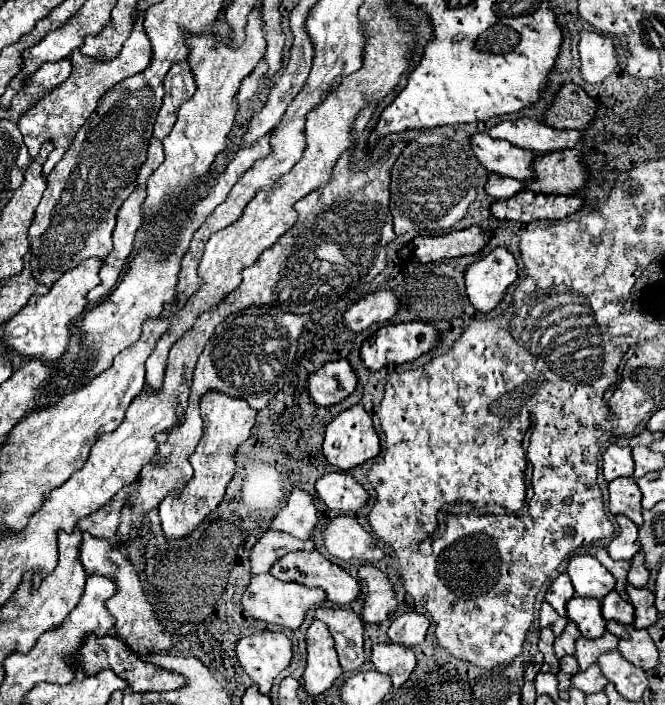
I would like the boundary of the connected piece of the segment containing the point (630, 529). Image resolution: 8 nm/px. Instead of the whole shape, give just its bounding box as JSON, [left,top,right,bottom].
[607,516,639,560]

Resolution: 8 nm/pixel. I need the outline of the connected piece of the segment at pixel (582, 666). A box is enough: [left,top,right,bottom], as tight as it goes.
[575,632,617,670]

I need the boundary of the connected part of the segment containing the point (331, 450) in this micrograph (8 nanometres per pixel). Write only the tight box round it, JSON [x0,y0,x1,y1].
[323,404,381,470]

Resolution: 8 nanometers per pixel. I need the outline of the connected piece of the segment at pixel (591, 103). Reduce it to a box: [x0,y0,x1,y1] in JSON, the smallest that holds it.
[545,82,597,130]

